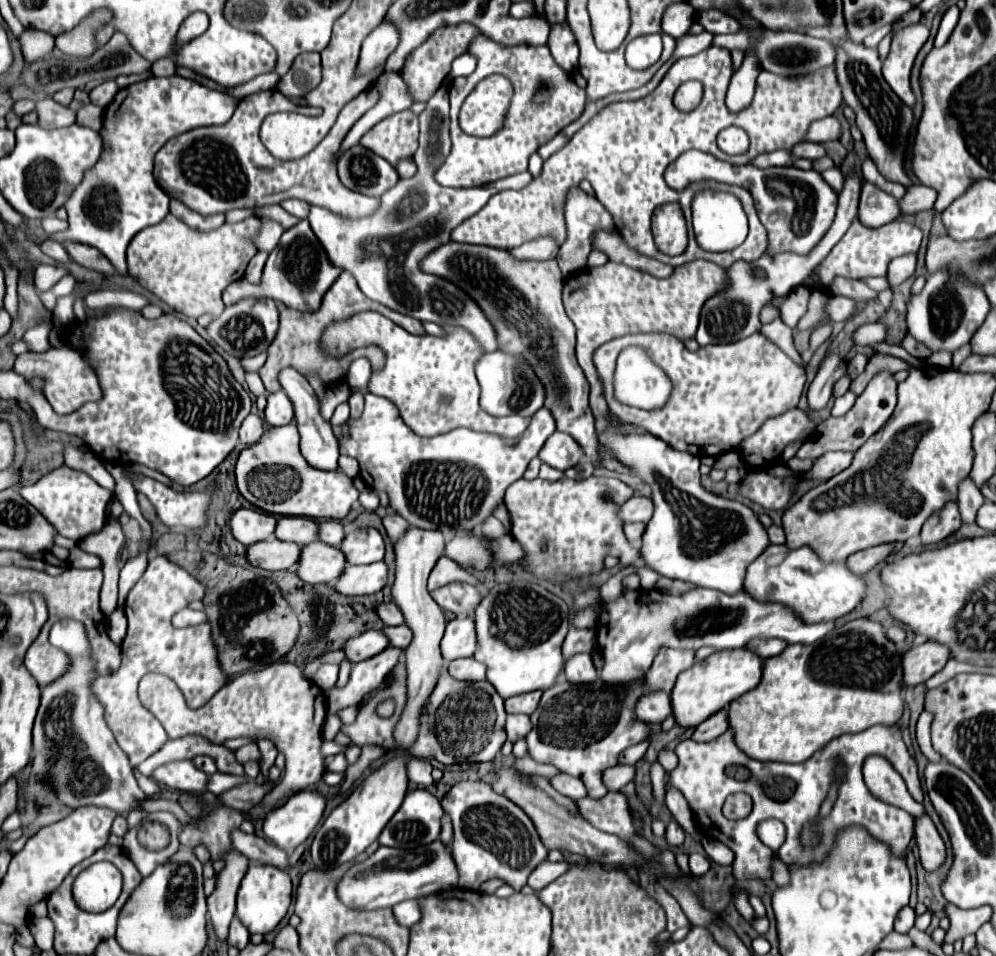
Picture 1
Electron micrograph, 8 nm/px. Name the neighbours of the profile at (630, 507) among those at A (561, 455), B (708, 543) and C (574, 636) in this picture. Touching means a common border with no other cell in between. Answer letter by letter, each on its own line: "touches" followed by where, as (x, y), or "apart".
A: apart
B: touches (654, 509)
C: apart

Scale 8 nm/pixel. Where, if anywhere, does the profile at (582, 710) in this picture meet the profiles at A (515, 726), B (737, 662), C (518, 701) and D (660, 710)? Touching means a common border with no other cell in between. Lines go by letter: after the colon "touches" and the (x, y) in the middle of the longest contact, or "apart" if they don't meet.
A: touches (532, 726)
B: touches (680, 673)
C: touches (537, 704)
D: touches (638, 698)

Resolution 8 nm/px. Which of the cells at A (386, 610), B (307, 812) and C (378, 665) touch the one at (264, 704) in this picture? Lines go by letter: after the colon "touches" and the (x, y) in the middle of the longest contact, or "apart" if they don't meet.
A: apart
B: touches (300, 791)
C: touches (325, 702)

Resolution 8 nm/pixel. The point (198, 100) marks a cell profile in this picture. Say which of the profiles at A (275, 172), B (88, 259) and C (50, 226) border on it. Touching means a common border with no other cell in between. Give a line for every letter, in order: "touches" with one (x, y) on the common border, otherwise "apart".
A: touches (179, 134)
B: touches (97, 249)
C: touches (62, 231)

